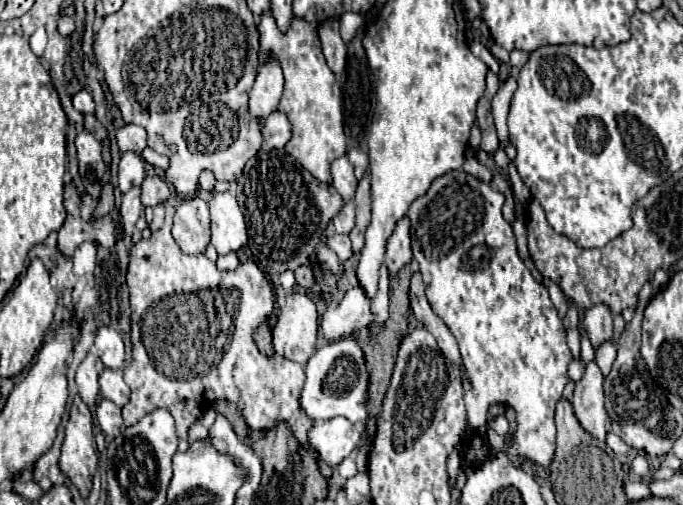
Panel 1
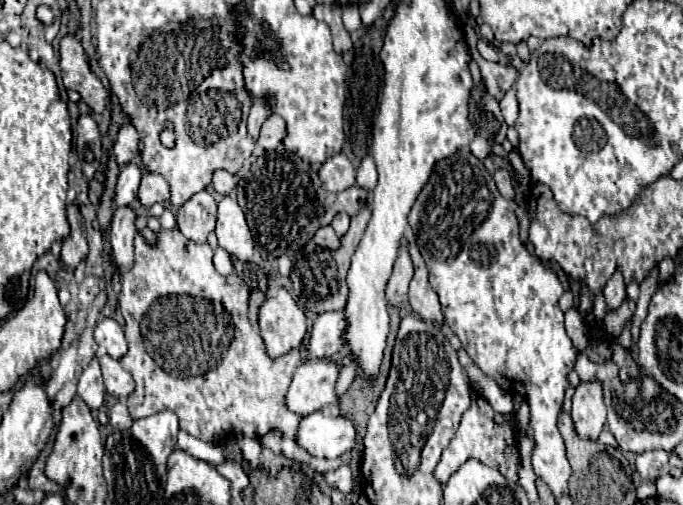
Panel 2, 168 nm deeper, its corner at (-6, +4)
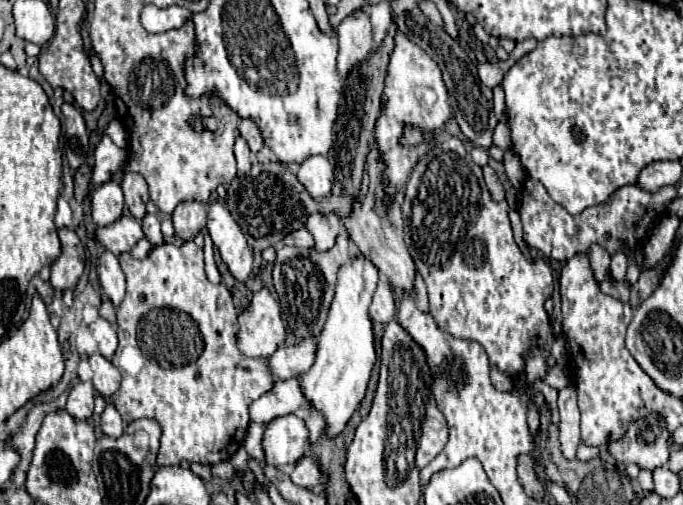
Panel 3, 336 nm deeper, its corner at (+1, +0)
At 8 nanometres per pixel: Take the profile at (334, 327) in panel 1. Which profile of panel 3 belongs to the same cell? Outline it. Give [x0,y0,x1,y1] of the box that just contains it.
[268,336,316,380]

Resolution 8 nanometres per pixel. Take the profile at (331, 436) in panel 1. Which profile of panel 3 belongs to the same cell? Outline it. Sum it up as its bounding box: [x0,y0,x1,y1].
[262,414,312,468]

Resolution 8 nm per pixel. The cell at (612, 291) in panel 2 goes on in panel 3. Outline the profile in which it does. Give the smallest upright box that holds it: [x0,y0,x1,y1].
[610,252,628,282]

